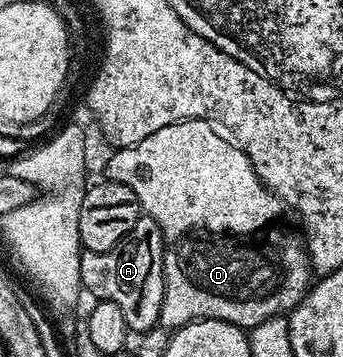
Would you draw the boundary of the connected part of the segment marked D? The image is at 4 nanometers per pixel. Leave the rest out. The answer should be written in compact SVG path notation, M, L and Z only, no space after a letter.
M204 120L173 122L164 128L160 128L160 132L152 132L152 136L144 136L144 140L140 140L140 144L119 146L113 152L115 154L106 162L105 177L111 182L122 182L128 188L132 188L132 192L136 192L136 200L142 205L143 215L156 220L156 224L162 233L164 304L160 308L160 316L158 317L158 326L161 329L173 332L179 330L181 326L186 326L189 322L199 322L200 320L224 320L228 324L249 328L269 318L285 315L300 305L302 297L312 285L312 267L303 239L297 233L294 235L286 227L285 220L282 219L285 214L288 214L288 207L282 199L276 197L263 184L258 173L254 171L254 165L250 163L249 156L242 151L241 146L231 141L225 133L219 132L214 123Z

